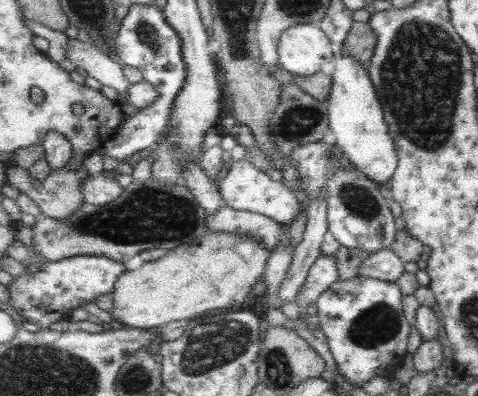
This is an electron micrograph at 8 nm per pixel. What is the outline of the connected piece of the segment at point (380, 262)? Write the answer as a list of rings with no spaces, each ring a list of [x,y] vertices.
[[[390,249],[369,253],[357,264],[356,275],[381,281],[395,282],[404,273],[404,264]]]

